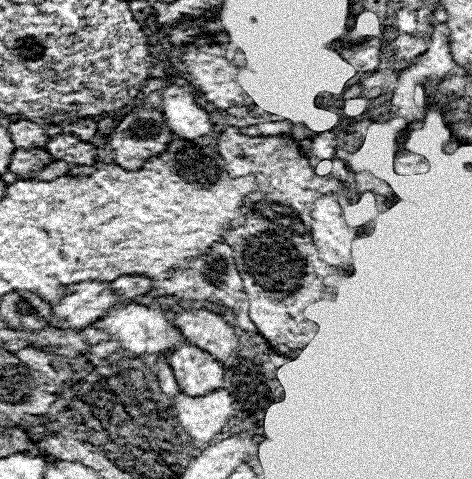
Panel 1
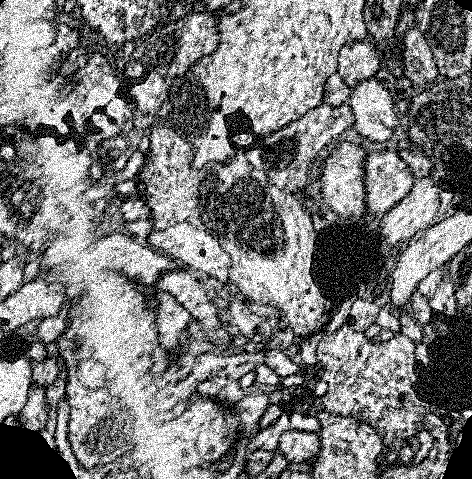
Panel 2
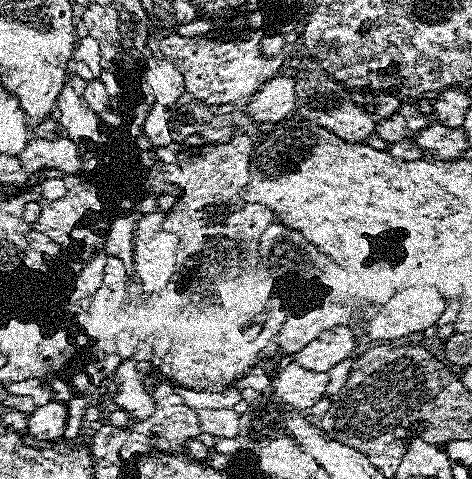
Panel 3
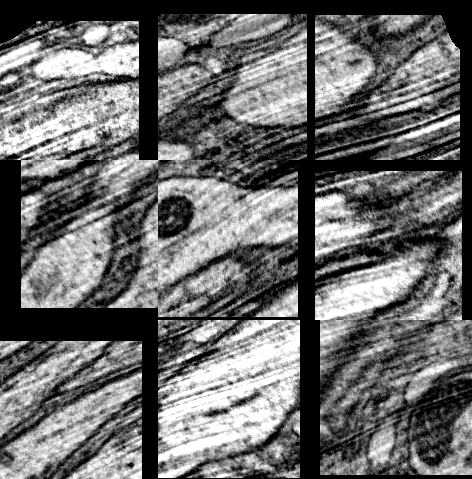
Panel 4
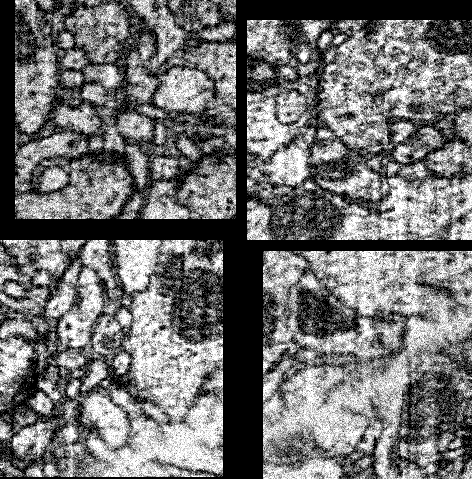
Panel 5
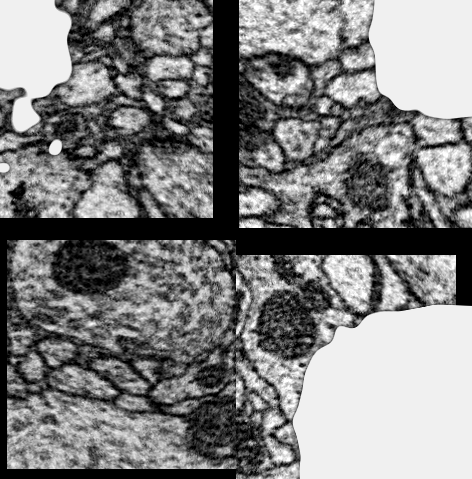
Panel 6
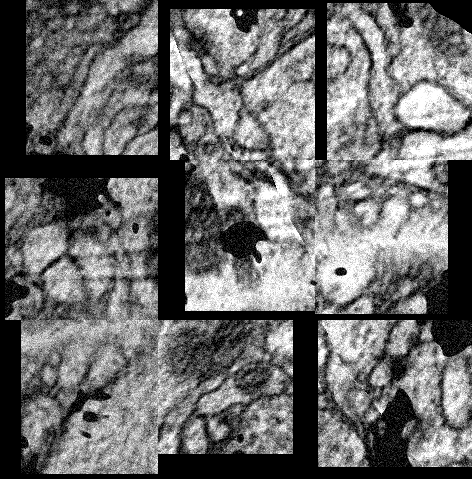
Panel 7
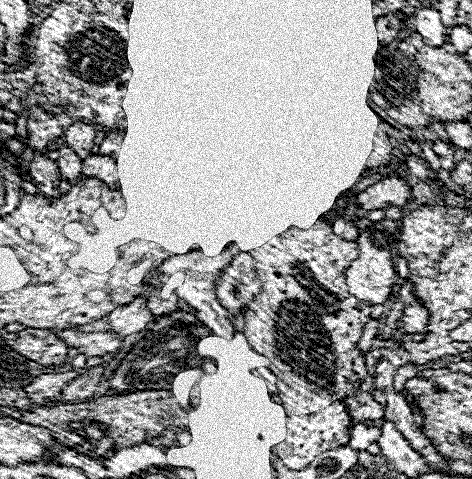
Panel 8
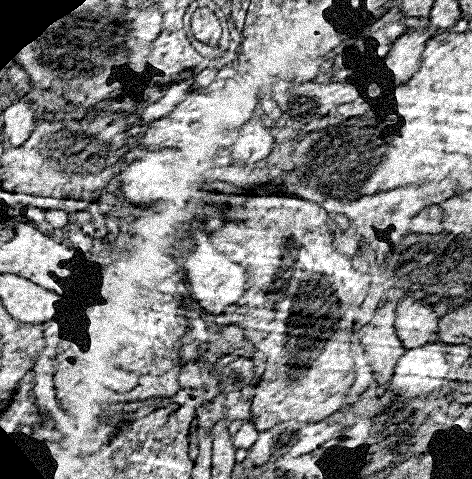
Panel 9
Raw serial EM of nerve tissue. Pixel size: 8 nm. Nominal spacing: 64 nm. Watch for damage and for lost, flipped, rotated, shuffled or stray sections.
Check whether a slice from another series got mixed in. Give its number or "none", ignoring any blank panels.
4

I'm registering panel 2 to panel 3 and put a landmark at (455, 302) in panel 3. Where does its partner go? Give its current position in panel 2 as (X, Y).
(378, 66)

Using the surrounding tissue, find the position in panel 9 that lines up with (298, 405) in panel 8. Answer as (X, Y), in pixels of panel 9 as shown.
(336, 361)

